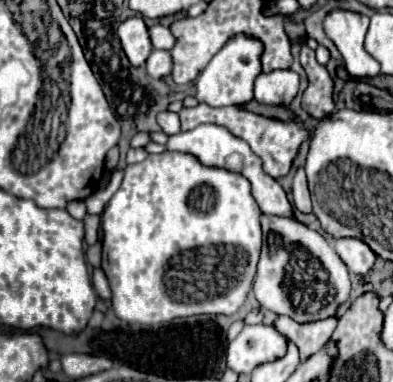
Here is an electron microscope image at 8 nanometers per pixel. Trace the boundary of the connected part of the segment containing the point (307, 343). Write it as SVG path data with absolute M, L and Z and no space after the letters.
M278 316L274 320L274 326L280 332L288 334L288 338L298 346L302 362L326 344L326 340L332 336L336 324L338 324L336 316L316 320L316 322L306 322L306 324L300 324L300 322L292 320L290 316Z

